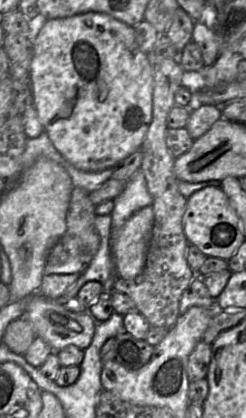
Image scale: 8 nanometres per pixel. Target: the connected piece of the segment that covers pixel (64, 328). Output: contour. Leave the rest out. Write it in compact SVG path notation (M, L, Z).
M39 292L33 293L27 298L24 317L31 323L36 336L42 338L53 352L70 345L85 350L93 340L97 324L88 312L69 311L55 300L49 299Z

